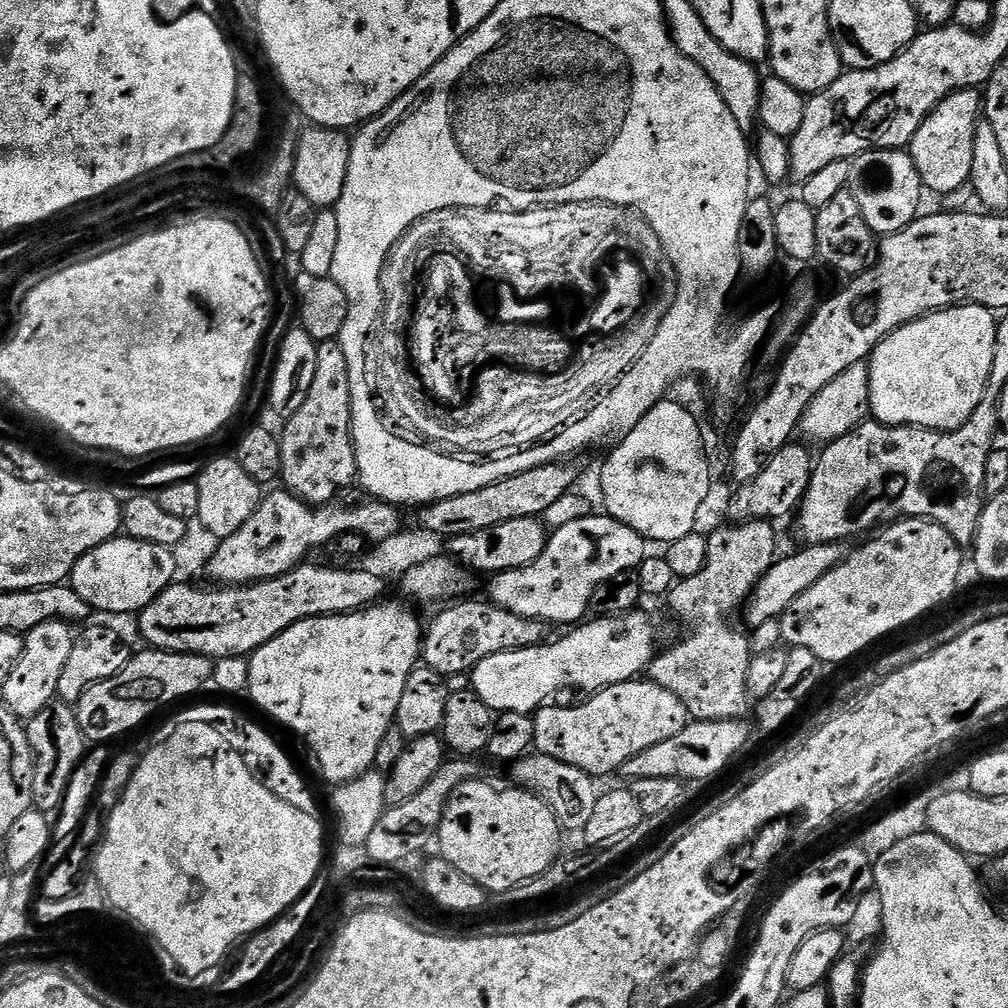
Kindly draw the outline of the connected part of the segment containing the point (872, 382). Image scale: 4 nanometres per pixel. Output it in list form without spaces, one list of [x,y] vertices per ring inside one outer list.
[[[961,304],[929,312],[894,329],[867,361],[871,415],[881,424],[932,428],[936,432],[962,426],[982,402],[990,366],[994,366],[996,322],[993,309]]]

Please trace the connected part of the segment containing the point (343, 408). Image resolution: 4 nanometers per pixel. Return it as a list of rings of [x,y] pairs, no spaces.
[[[339,339],[322,340],[316,345],[318,363],[314,383],[306,402],[287,417],[288,425],[279,433],[282,450],[282,484],[292,495],[313,506],[328,506],[339,492],[357,483],[356,451],[352,441],[352,399],[350,370]]]

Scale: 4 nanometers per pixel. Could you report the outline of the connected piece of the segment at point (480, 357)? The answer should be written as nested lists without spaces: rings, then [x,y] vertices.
[[[507,324],[481,332],[452,330],[449,336],[432,336],[432,332],[424,336],[424,328],[420,328],[420,332],[412,328],[410,332],[410,360],[414,371],[428,392],[445,406],[465,403],[464,380],[473,379],[476,363],[480,366],[501,364],[547,377],[561,375],[573,359],[573,341],[562,338],[556,328],[548,324]]]

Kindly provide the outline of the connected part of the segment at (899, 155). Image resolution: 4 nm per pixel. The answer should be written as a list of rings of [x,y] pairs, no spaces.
[[[878,148],[855,157],[850,166],[850,182],[847,191],[854,194],[862,210],[862,218],[866,218],[866,226],[870,226],[870,230],[880,238],[893,236],[895,232],[910,226],[910,222],[915,220],[921,211],[920,175],[911,155],[904,150]]]

